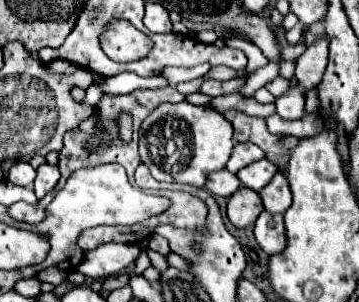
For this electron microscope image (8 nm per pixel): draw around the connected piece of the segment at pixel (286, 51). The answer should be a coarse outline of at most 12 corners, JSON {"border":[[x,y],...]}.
{"border":[[303,43],[288,45],[282,58],[296,62],[306,47]]}

